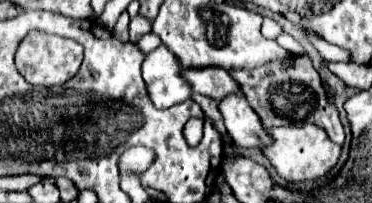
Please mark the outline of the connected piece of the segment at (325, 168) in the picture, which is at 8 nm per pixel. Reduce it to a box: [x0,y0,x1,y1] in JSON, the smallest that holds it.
[262,124,342,182]

